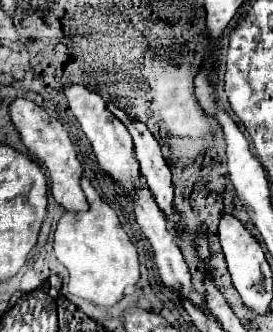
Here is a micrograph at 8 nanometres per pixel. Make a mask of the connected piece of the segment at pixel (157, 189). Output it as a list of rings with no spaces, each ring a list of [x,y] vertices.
[[[111,103],[111,105],[109,105],[109,111],[111,111],[117,119],[121,119],[121,121],[125,123],[127,131],[131,133],[133,145],[135,145],[135,157],[137,157],[137,161],[139,161],[139,165],[141,165],[139,171],[141,171],[141,175],[145,177],[145,183],[149,185],[149,189],[151,189],[157,205],[165,211],[165,215],[167,215],[173,223],[177,223],[179,217],[177,217],[177,213],[175,213],[175,209],[173,209],[171,171],[169,171],[169,167],[167,167],[167,163],[165,163],[165,159],[163,159],[163,155],[161,155],[161,147],[159,147],[157,139],[153,137],[153,133],[149,131],[149,127],[147,127],[143,121],[131,117],[131,115],[125,113],[123,109],[119,109],[117,105]]]

